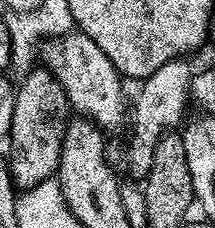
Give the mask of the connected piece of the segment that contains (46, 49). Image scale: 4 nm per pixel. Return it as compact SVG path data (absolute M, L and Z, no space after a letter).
M70 31L64 37L46 38L38 48L38 58L40 64L59 79L60 86L63 87L68 97L69 106L76 114L83 116L86 120L95 122L105 131L117 128L124 117L126 120L127 97L125 101L121 85L121 81L123 82L122 76L114 67L114 64L107 59L107 55L100 50L99 45L85 33Z

